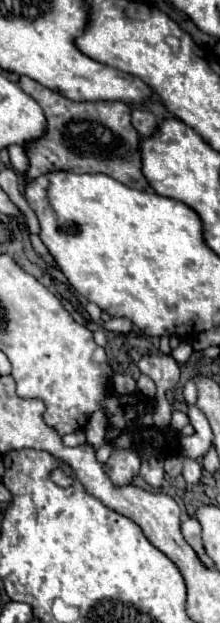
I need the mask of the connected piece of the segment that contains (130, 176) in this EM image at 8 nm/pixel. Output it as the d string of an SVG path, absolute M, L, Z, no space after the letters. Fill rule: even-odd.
M19 76L19 86L43 108L47 118L47 134L39 140L31 140L25 144L25 152L29 156L29 170L23 176L25 180L33 180L53 170L69 170L77 174L101 172L125 186L137 190L147 188L147 182L141 174L141 156L137 146L139 134L131 126L129 104L107 102L107 100L73 102L63 94L49 90L27 76Z

